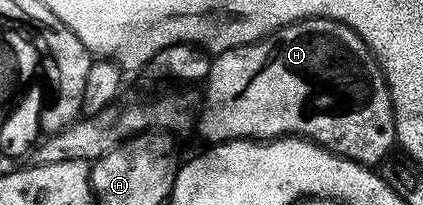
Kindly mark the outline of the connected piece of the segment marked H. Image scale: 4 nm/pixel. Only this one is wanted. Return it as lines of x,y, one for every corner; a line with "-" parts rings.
323,16
298,20
296,24
286,24
253,44
242,44
220,52
212,59
205,87
197,129
207,140
215,140
218,136
223,142
232,139
231,116
235,116
241,127
256,128
259,132
275,132
271,134
306,138
311,142
332,140
339,144
333,148
336,156
353,160
360,166
382,165
388,159
387,148
394,149
397,144
395,112
391,108
387,79
367,43
349,25
339,20
326,20

